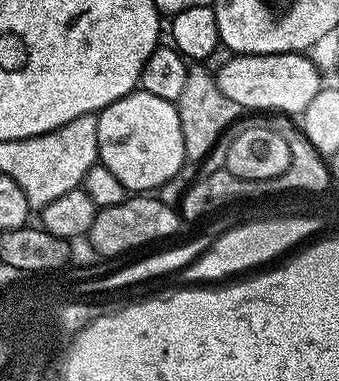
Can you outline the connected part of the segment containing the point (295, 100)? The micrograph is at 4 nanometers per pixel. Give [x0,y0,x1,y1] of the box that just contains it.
[214,52,322,114]

